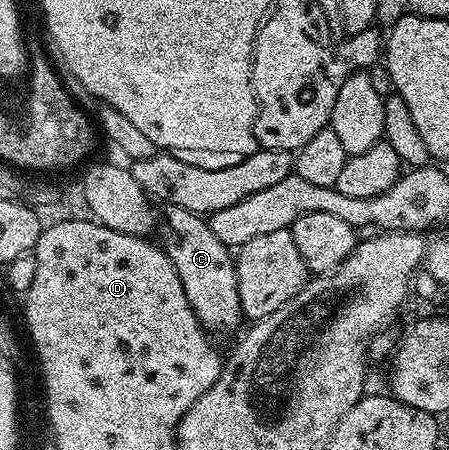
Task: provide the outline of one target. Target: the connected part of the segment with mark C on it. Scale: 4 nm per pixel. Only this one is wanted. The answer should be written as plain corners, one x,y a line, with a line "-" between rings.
164,204
162,210
164,210
164,216
162,212
158,240
165,254
171,258
178,270
178,278
182,282
182,288
186,290
186,298
190,302
198,322
212,334
234,331
240,323
245,323
246,317
238,294
238,274
233,253
225,244
218,242
218,234
214,234
211,223
201,213
182,210
182,206
173,204

